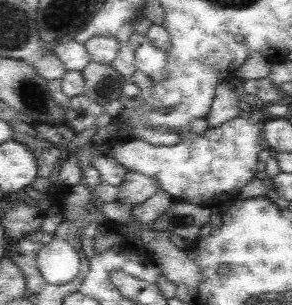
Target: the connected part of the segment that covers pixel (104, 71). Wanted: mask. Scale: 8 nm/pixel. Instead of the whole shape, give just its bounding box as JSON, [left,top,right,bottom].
[81,60,126,107]

